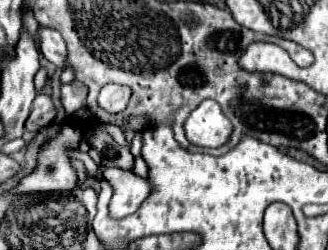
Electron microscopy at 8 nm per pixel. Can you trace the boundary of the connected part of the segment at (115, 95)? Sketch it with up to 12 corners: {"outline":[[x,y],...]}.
{"outline":[[106,84],[98,104],[110,114],[126,110],[130,92],[126,86]]}

